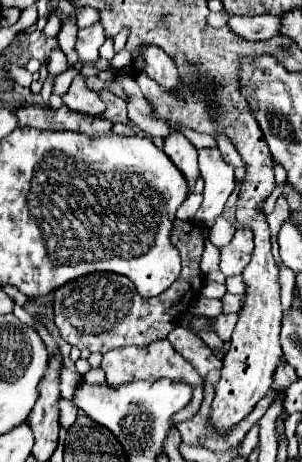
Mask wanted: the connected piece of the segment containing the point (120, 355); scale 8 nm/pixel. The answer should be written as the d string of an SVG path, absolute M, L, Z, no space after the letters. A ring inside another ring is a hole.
M162 339L162 341L156 341L152 345L146 345L146 347L122 347L122 349L112 349L104 355L102 359L102 365L100 365L106 373L106 383L108 385L122 385L122 383L128 383L128 381L134 381L134 379L162 379L162 377L168 377L168 379L174 379L174 381L186 381L194 387L194 397L190 401L190 405L182 411L176 413L174 421L184 421L184 419L190 419L192 415L196 415L196 411L200 409L200 403L202 403L202 397L198 397L198 393L202 393L200 389L200 381L202 377L192 369L192 365L188 365L188 361L184 361L176 351L174 347L170 345L168 339Z

